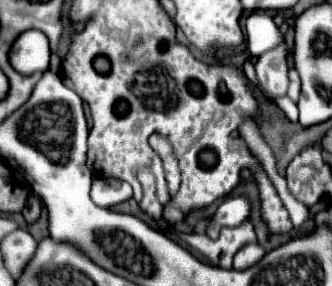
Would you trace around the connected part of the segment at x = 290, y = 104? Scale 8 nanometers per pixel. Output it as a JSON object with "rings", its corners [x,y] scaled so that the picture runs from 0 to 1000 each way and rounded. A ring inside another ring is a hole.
{"rings":[[[867,336],[831,343],[828,360],[877,427],[898,423],[901,388],[895,364],[883,357]]]}

